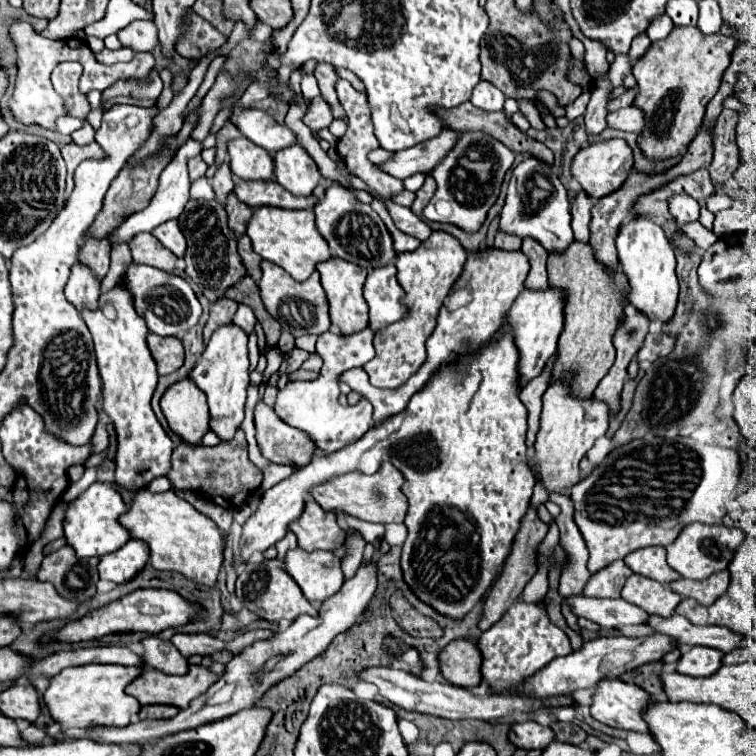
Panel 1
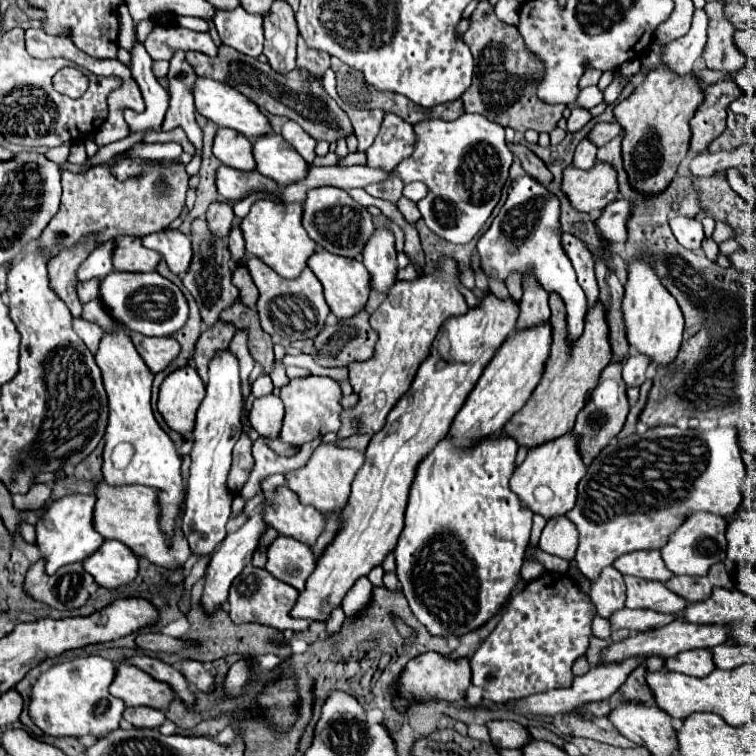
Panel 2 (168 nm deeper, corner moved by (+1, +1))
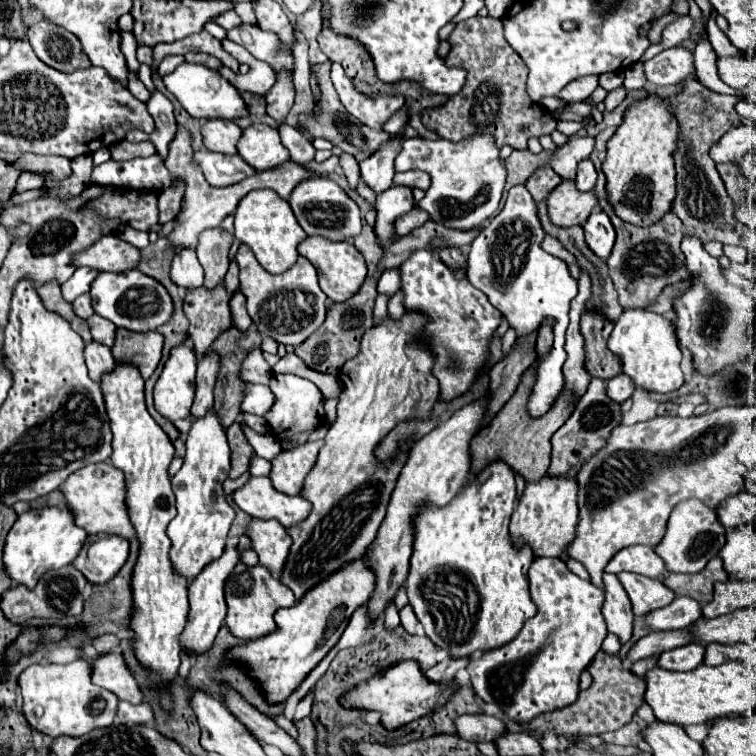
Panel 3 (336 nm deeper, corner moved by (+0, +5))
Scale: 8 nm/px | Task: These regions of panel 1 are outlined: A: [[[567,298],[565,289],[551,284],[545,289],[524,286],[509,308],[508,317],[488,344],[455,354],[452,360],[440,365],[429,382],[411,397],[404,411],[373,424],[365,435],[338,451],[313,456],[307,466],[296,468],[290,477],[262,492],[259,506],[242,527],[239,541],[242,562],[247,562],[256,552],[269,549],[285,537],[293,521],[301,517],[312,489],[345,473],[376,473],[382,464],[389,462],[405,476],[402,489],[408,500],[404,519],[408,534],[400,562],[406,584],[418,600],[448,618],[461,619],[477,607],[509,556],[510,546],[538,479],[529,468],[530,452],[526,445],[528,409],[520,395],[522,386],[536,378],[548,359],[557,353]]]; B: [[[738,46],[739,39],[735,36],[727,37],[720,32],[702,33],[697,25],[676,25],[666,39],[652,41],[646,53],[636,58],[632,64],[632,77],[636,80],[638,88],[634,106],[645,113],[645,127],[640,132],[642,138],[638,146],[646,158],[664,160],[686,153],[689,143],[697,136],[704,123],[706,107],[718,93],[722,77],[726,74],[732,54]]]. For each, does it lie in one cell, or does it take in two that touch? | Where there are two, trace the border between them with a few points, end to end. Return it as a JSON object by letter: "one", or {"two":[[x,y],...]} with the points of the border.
{"A":{"two":[[506,320],[513,331],[513,337],[518,348],[519,372],[522,385]]},"B":"one"}

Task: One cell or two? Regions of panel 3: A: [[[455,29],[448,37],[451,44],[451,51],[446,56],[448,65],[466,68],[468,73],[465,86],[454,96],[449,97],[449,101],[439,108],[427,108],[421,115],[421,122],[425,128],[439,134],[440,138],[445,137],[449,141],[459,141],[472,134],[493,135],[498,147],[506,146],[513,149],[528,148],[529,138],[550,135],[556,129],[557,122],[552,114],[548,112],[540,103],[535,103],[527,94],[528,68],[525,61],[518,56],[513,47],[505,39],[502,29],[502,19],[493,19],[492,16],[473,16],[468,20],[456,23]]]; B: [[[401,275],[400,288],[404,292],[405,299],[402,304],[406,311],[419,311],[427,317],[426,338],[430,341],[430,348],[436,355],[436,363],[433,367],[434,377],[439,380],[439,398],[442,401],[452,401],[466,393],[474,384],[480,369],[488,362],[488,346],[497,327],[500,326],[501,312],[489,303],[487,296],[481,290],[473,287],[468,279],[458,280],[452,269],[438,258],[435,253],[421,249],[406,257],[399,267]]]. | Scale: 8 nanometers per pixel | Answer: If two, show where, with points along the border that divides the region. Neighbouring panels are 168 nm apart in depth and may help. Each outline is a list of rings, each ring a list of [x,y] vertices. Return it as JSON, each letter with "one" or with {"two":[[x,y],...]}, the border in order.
{"A":"one","B":"one"}

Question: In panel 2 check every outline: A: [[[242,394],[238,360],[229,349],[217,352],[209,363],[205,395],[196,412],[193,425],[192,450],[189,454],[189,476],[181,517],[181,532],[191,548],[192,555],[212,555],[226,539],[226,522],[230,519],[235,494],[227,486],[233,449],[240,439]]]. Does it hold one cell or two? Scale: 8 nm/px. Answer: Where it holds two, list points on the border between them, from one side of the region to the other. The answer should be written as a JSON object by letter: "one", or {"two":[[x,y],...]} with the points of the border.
{"A":"one"}

